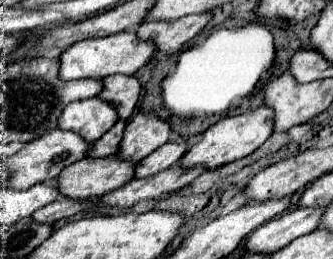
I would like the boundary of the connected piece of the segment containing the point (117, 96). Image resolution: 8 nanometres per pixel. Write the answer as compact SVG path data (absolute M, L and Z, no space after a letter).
M107 76L101 82L103 90L97 94L97 98L115 106L119 120L127 120L139 100L139 80L135 76Z

